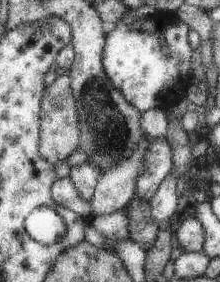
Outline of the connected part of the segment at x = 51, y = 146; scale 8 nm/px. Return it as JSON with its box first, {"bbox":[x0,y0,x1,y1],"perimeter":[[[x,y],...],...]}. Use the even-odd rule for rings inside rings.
{"bbox":[39,75,81,165],"perimeter":[[[70,75],[58,76],[44,91],[40,121],[39,154],[53,165],[67,161],[81,143],[80,114]]]}

